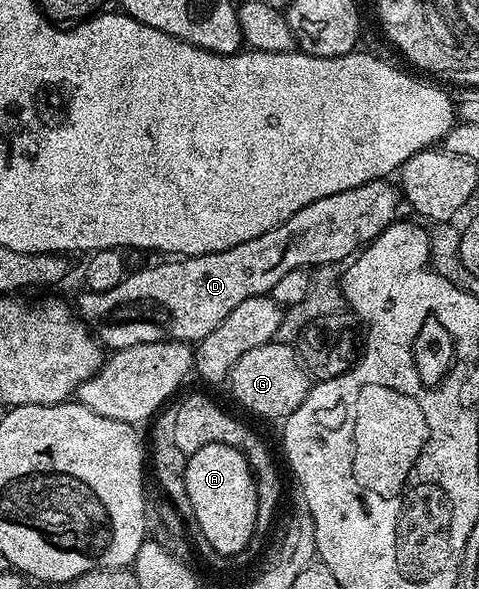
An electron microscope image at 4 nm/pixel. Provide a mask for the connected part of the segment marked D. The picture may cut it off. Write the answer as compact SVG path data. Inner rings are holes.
M390 180L370 181L369 183L361 183L361 187L349 187L349 191L337 191L337 195L325 195L325 199L317 199L317 203L309 203L309 207L301 207L301 211L297 211L297 215L293 215L289 219L285 219L285 223L281 223L277 227L273 227L273 231L265 231L265 235L257 235L257 239L249 239L249 243L237 243L237 247L229 247L229 251L217 251L216 253L206 253L200 257L179 257L178 259L163 259L160 265L147 265L144 269L128 272L121 283L117 283L117 287L113 287L113 291L105 291L104 293L93 293L83 291L79 297L79 305L77 304L77 312L83 318L83 322L87 328L91 330L99 339L99 344L108 350L128 349L134 345L143 343L157 343L158 341L185 341L188 343L198 343L205 339L205 335L209 335L211 331L221 327L225 317L229 315L229 311L233 311L233 307L245 303L245 299L253 299L254 297L262 297L270 294L271 288L281 279L281 275L286 275L294 269L311 269L321 265L335 265L339 261L346 262L348 259L354 258L363 246L369 244L377 235L381 235L381 231L385 231L396 220L395 214L395 193L397 197L397 189L391 186Z

